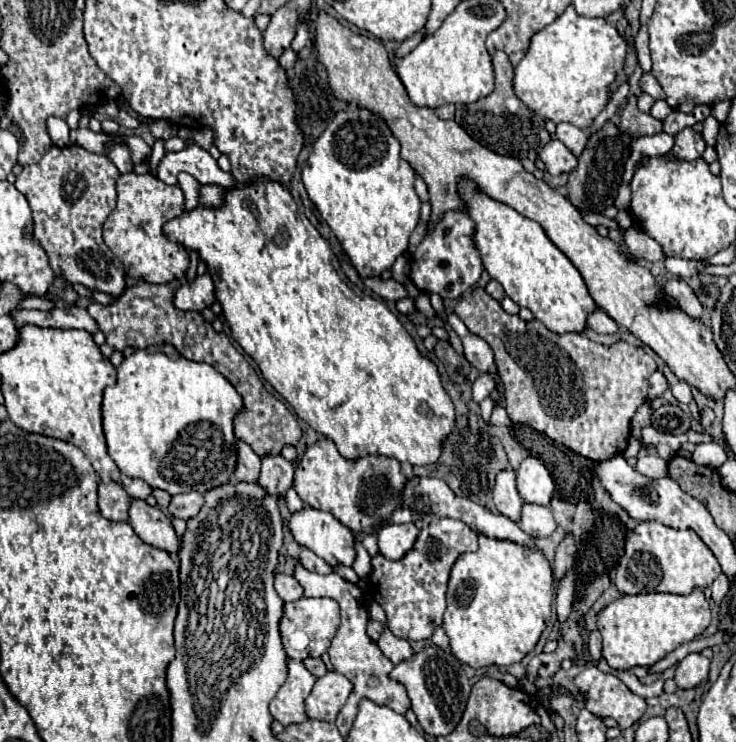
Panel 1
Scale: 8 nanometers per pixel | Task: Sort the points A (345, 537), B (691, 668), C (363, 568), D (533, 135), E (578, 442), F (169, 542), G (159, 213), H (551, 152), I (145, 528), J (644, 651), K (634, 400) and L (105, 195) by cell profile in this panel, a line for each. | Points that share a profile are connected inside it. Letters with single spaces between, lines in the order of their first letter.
A
B
C
D
E K
F I
G
H
J
L

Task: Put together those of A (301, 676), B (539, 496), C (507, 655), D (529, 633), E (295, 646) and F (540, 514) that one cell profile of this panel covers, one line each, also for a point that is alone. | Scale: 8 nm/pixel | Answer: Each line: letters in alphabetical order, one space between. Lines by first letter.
A
B
C D
E
F

